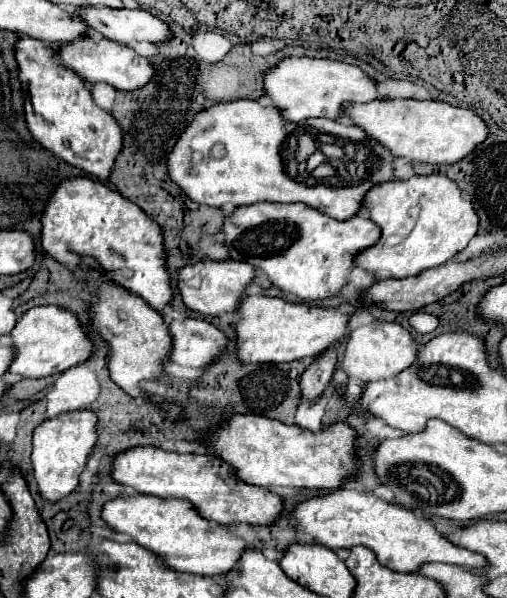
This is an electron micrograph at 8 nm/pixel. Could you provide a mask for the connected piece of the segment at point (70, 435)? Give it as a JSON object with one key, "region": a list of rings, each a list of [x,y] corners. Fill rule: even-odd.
{"region":[[[88,409],[68,411],[54,419],[46,419],[34,431],[32,467],[38,477],[42,499],[56,503],[68,497],[78,487],[78,477],[86,467],[88,455],[96,443],[96,415]]]}

